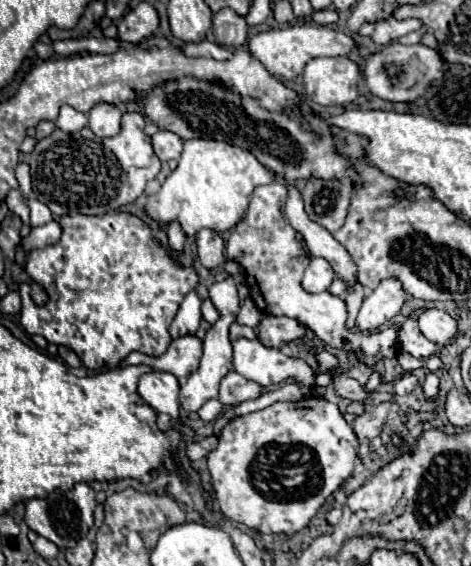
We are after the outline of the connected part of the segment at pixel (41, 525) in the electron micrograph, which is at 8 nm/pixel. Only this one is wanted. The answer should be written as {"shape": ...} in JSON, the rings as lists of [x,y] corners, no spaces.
{"shape":[[[79,482],[73,490],[63,492],[63,490],[55,490],[51,492],[47,498],[43,500],[27,500],[25,504],[25,522],[27,526],[37,532],[39,536],[55,542],[61,550],[73,548],[77,544],[77,540],[85,538],[89,528],[93,526],[93,510],[95,510],[95,492],[89,484]]]}

